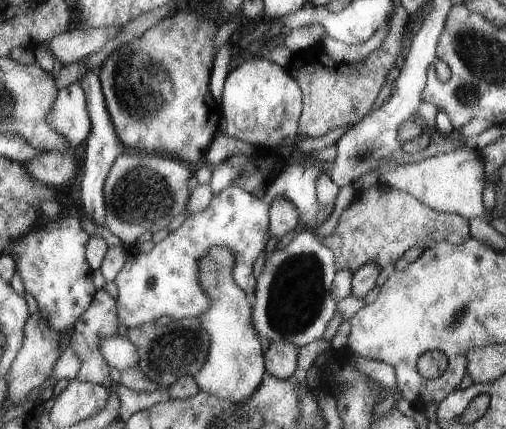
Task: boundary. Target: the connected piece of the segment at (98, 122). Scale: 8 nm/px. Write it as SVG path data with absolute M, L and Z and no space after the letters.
M95 64L86 65L88 71L79 81L87 96L87 109L92 123L89 137L85 140L84 145L85 161L83 161L83 177L81 177L81 183L79 183L79 191L81 191L81 207L86 217L92 220L95 225L103 226L106 216L104 210L104 181L113 165L114 159L122 153L123 143L121 143L118 135L114 132L113 124L105 105L97 66Z

